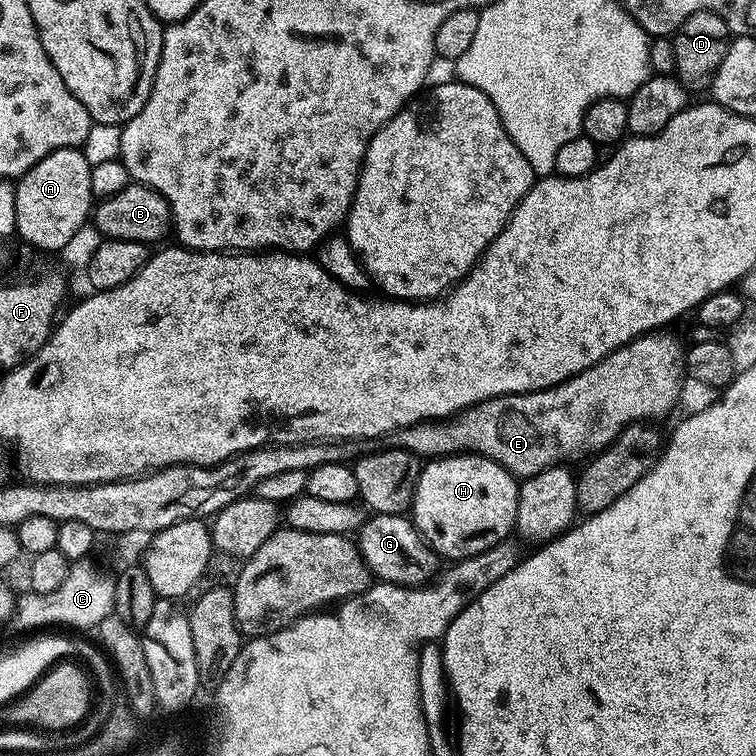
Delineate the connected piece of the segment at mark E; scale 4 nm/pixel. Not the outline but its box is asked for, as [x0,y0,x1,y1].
[399,330,686,478]

